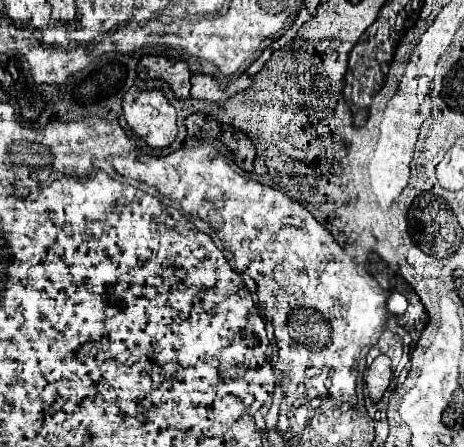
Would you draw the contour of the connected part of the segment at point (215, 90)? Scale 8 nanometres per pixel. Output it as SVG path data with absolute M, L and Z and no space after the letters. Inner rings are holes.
M204 75L204 79L192 79L192 91L190 97L194 99L206 99L206 101L224 101L228 93L218 85L218 81L210 75Z

